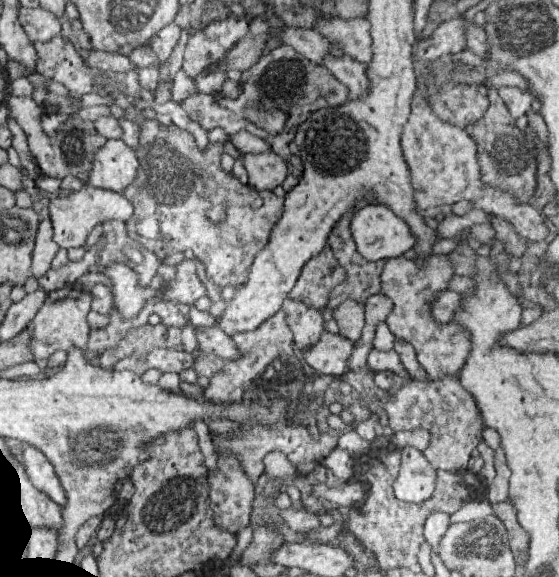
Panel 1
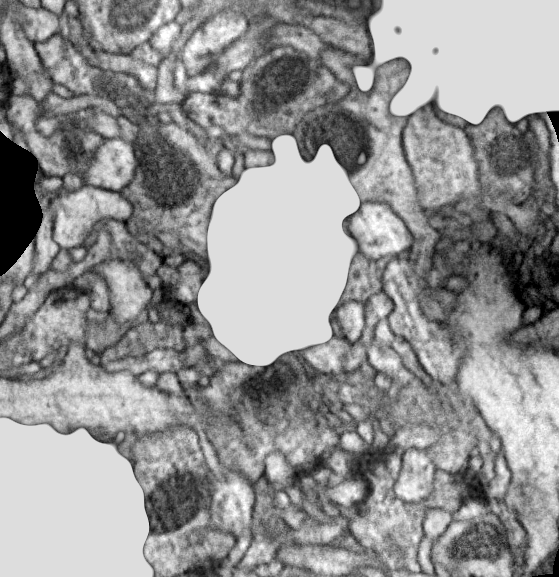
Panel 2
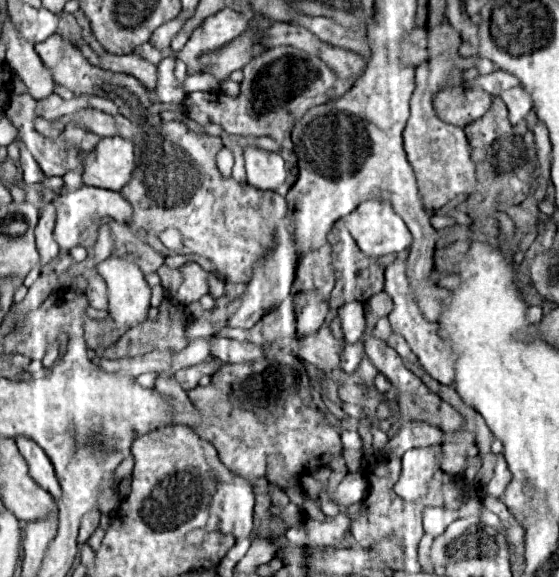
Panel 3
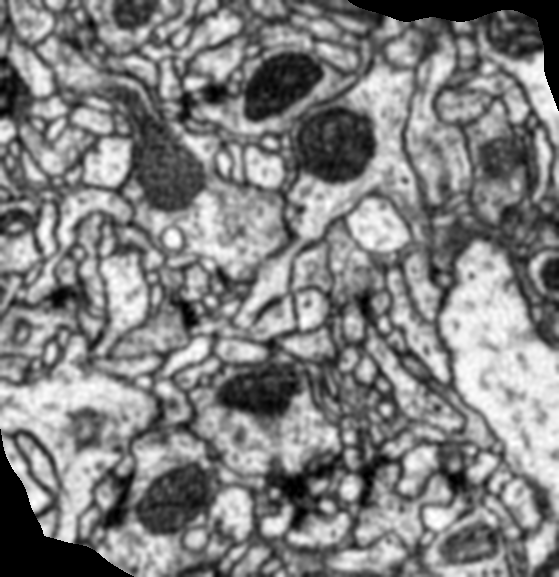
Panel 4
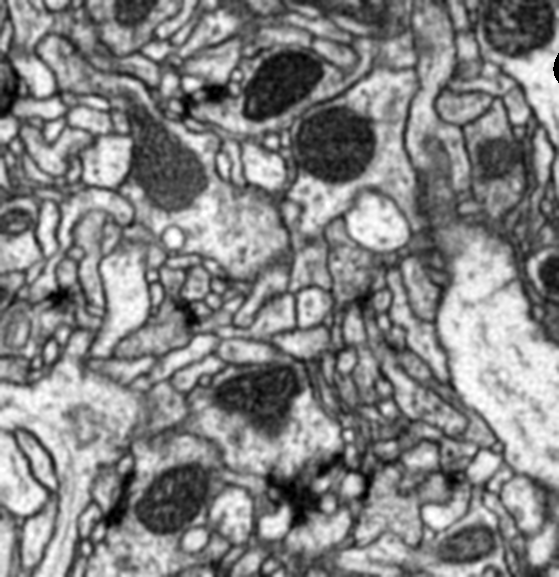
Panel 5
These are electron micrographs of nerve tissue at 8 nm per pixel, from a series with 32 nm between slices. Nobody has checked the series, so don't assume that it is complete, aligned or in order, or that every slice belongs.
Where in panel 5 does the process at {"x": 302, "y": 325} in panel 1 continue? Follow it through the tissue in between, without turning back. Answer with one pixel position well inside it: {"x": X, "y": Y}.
{"x": 314, "y": 304}

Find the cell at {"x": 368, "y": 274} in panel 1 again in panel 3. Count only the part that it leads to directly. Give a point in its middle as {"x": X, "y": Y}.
{"x": 359, "y": 277}

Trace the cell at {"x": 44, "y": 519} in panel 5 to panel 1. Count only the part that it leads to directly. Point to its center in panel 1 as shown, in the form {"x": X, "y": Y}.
{"x": 43, "y": 543}

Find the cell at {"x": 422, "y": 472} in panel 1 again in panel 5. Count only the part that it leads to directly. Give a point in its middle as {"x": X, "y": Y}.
{"x": 425, "y": 457}

